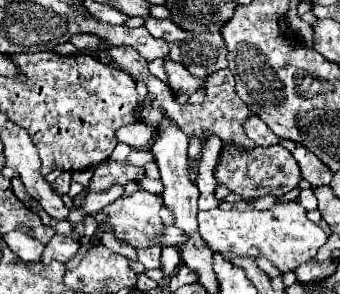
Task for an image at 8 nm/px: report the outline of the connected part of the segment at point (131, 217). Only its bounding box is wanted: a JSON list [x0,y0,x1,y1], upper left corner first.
[96,189,164,247]

